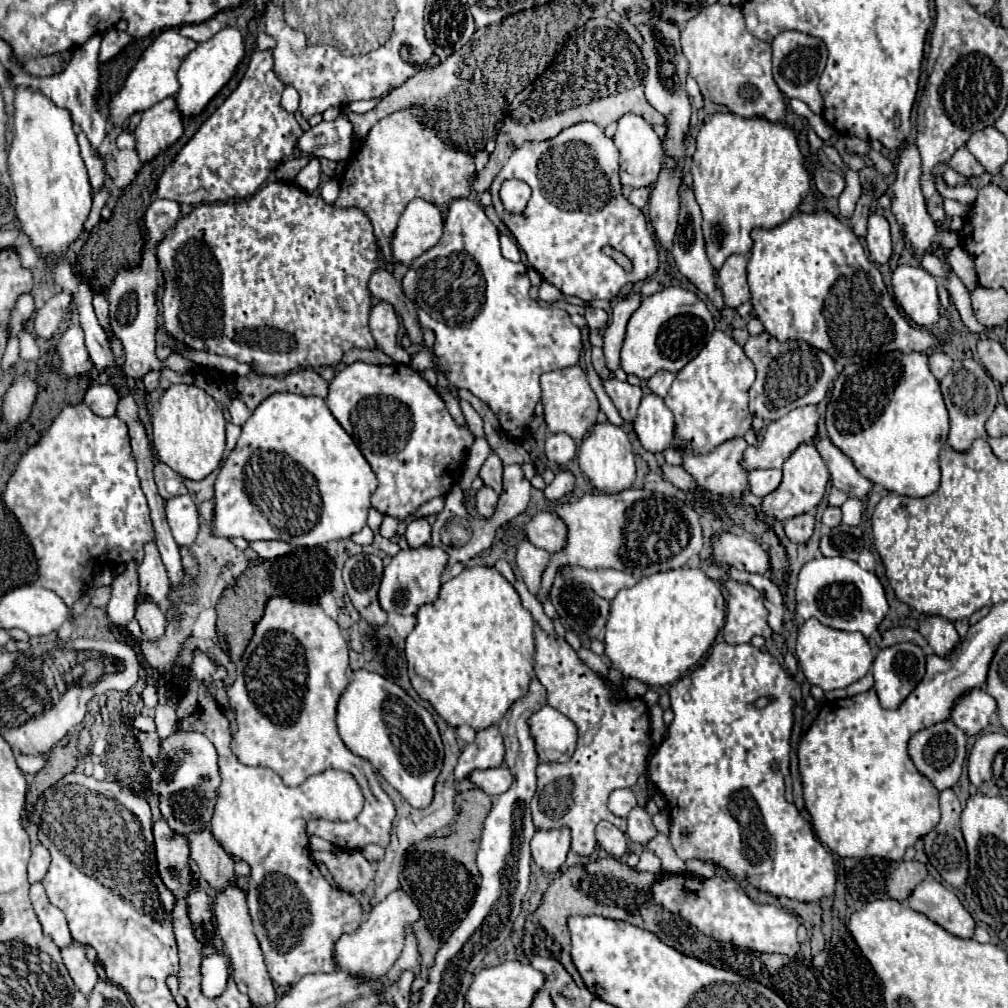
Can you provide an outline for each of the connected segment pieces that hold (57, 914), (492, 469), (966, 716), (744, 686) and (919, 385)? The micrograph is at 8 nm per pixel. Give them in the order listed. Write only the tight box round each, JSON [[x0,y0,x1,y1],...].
[[30,882,74,948],[480,454,502,494],[952,690,998,736],[648,642,836,904],[826,352,948,498]]

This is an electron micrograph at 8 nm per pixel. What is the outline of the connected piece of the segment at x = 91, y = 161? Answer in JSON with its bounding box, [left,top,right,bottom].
[78,132,104,194]

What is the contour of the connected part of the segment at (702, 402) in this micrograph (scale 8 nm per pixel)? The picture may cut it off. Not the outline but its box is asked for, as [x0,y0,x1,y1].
[664,330,756,454]

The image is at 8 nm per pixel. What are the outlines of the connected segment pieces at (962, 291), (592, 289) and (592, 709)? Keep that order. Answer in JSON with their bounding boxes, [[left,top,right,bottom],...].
[[946,274,986,332],[490,122,658,302],[532,626,650,856]]

